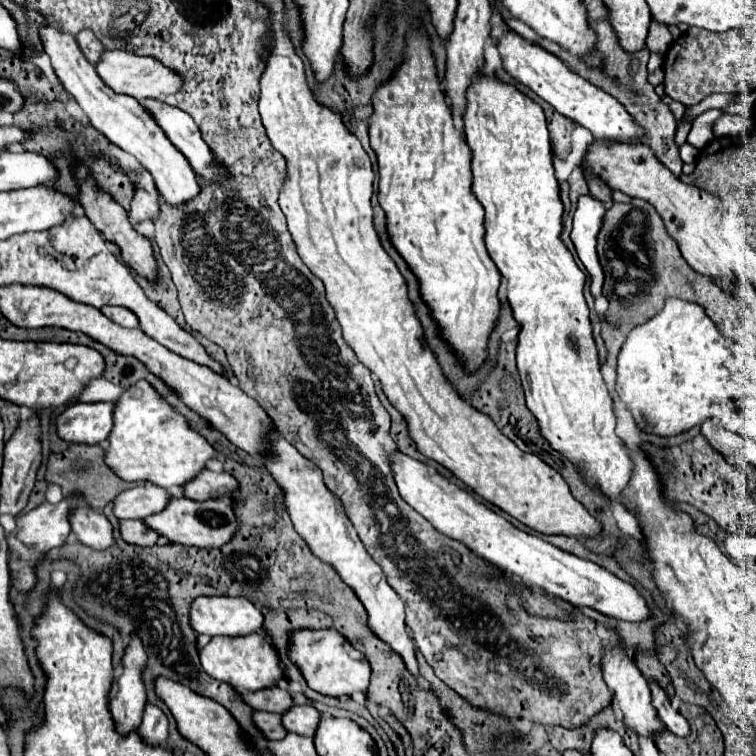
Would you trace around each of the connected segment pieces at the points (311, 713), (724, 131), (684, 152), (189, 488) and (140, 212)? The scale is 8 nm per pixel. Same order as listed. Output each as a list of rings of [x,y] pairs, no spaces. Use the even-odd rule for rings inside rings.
[[[309,704],[293,706],[293,710],[287,710],[281,714],[283,728],[301,736],[315,736],[319,720],[321,720],[319,712]]]
[[[723,114],[716,120],[712,128],[716,138],[738,137],[747,133],[752,127],[752,122],[739,115]]]
[[[688,142],[680,147],[679,153],[684,163],[696,164],[700,156],[699,151],[693,148]]]
[[[201,470],[191,482],[183,486],[183,494],[191,500],[209,500],[209,498],[221,498],[221,496],[231,496],[237,488],[237,482],[231,474],[227,472],[211,472],[211,470]]]
[[[141,172],[135,180],[131,180],[135,186],[133,192],[133,200],[131,200],[131,212],[129,216],[135,222],[143,222],[143,220],[151,220],[159,214],[159,192],[155,188],[155,182],[151,178],[149,172]]]

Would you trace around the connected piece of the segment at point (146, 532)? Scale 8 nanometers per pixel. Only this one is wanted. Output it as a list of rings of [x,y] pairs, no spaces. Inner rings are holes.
[[[119,520],[119,532],[121,538],[133,546],[155,546],[159,538],[143,520]]]

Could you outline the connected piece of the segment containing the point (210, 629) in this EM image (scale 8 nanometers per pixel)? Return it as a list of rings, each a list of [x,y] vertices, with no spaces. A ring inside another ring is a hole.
[[[197,596],[189,606],[189,622],[195,634],[245,636],[261,628],[263,614],[247,598]]]

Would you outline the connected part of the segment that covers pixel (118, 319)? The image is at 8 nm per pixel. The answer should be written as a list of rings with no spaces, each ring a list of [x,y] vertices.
[[[103,306],[101,312],[119,326],[139,328],[139,320],[135,320],[135,314],[131,314],[131,310],[125,310],[125,308],[119,308],[119,306]]]

